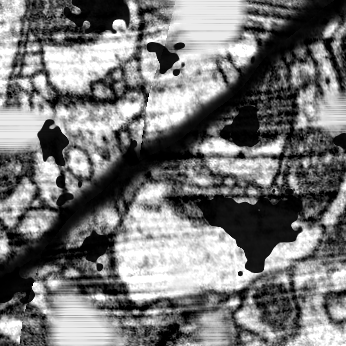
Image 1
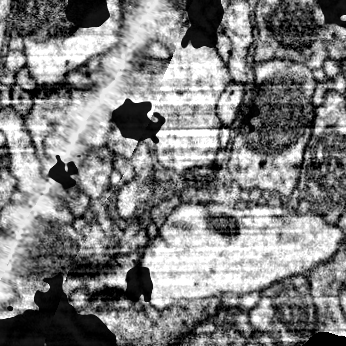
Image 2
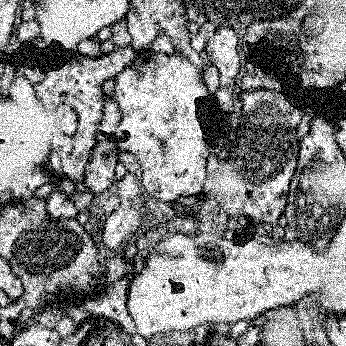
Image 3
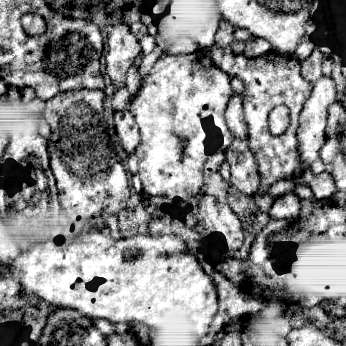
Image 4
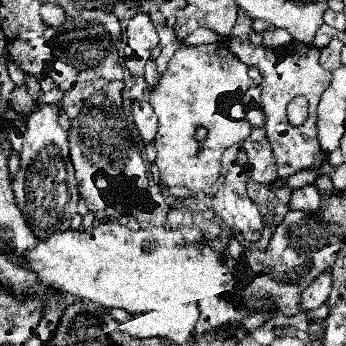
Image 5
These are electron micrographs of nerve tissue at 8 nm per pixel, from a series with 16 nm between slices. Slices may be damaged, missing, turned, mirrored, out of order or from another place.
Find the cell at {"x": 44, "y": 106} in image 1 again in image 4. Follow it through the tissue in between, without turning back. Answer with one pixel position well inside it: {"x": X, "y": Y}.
{"x": 310, "y": 68}

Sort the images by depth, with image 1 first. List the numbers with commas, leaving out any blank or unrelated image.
1, 2, 3, 4, 5

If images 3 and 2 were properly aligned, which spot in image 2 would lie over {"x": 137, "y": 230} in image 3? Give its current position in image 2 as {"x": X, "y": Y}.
{"x": 150, "y": 200}

